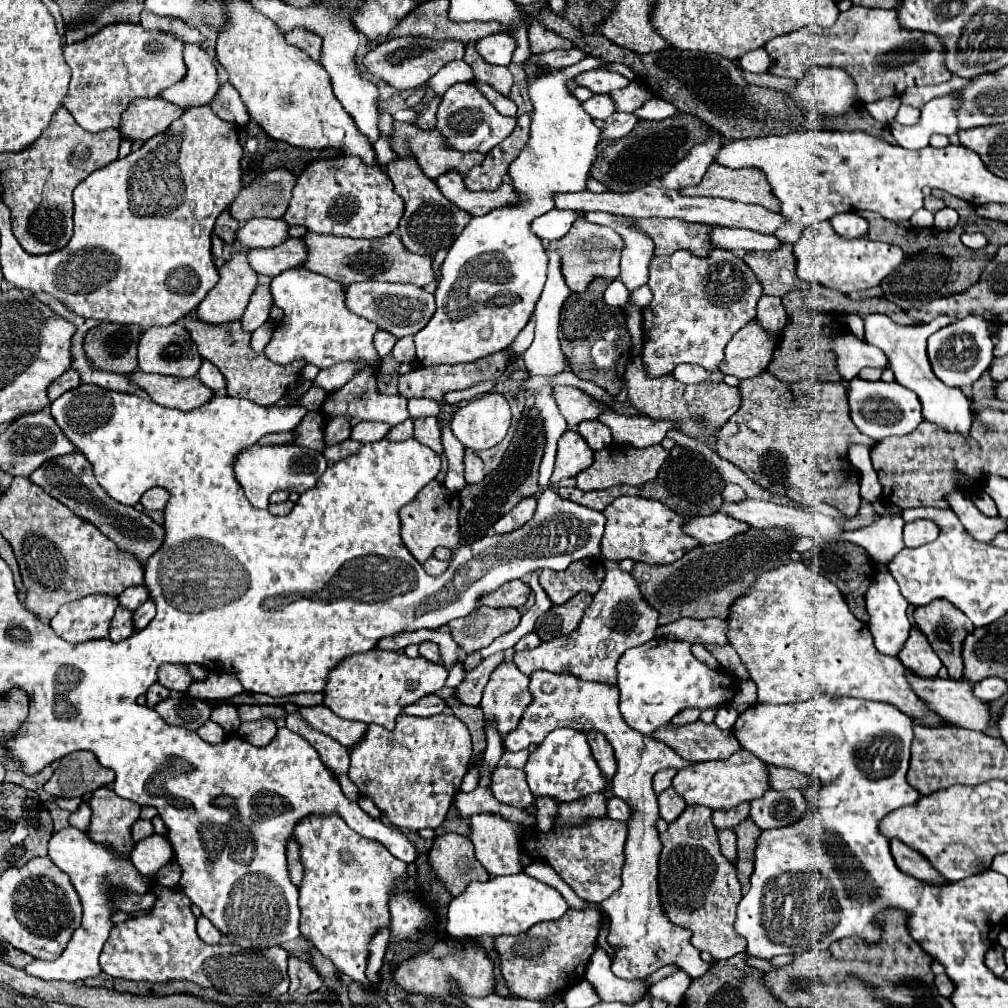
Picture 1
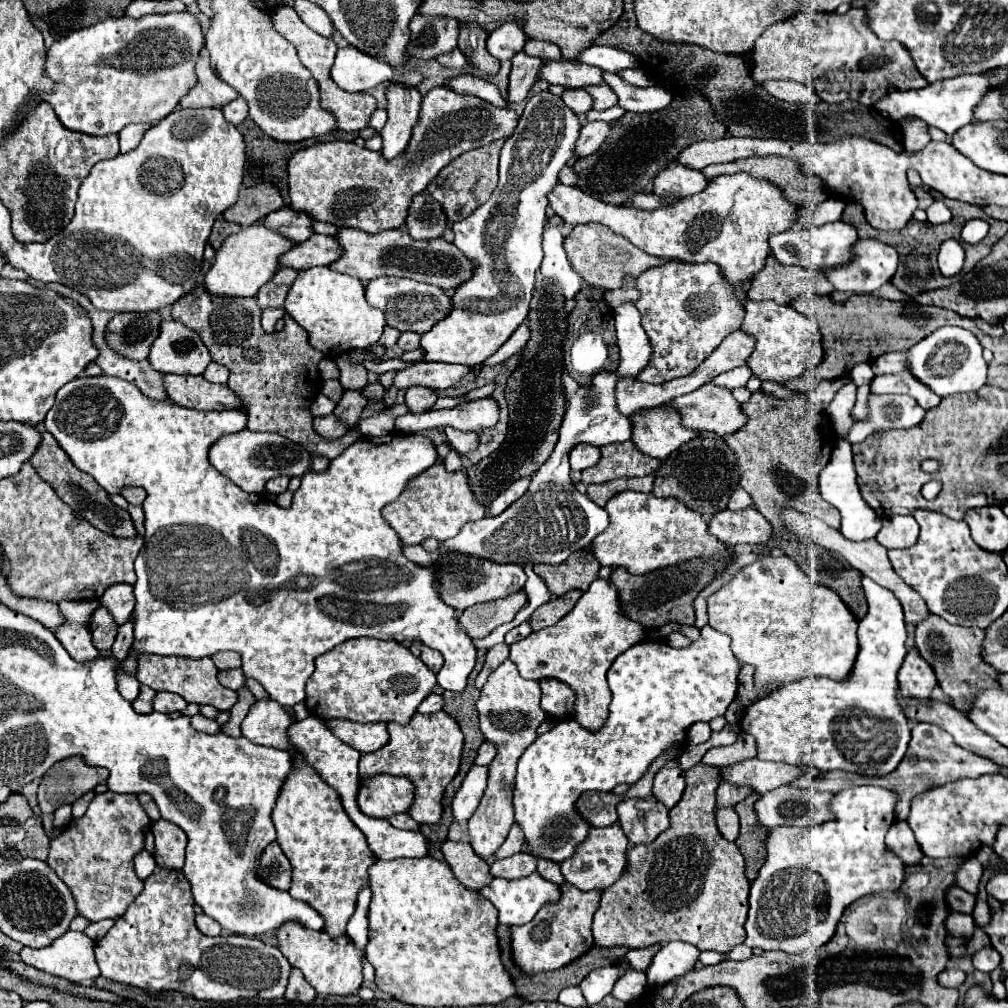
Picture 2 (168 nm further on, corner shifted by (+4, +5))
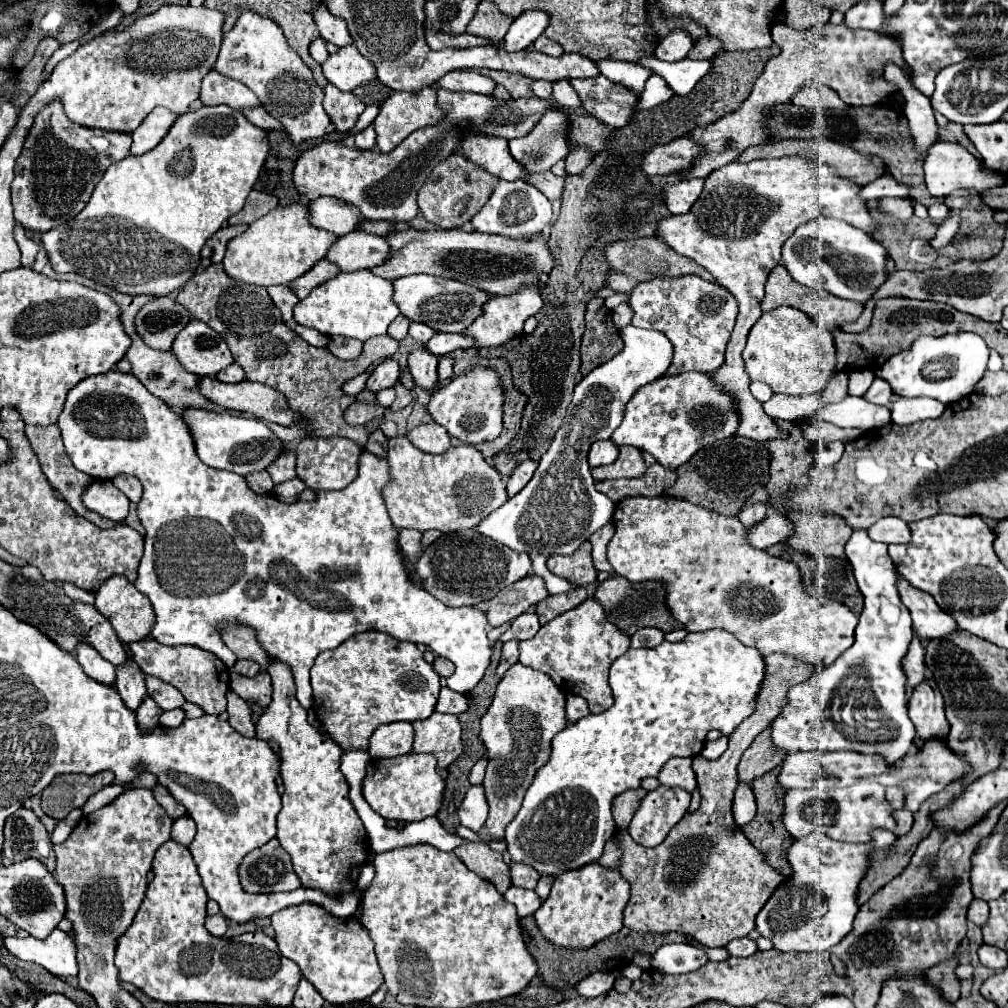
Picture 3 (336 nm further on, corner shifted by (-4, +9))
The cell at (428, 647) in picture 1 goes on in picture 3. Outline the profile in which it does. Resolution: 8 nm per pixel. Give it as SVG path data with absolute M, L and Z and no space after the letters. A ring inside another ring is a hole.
M437 657L437 659L433 661L433 669L435 669L441 677L449 677L449 675L453 673L455 665L453 665L449 659L445 659L445 657Z

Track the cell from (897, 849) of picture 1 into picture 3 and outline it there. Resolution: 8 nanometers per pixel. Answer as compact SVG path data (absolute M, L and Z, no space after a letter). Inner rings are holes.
M973 899L969 905L969 911L967 911L967 917L975 925L983 925L989 917L989 905L983 899Z

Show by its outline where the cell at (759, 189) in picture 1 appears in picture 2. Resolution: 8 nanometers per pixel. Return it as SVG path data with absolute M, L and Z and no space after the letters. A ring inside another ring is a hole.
M747 157L747 159L739 159L739 161L731 161L731 163L719 163L719 165L709 165L703 169L703 175L707 179L713 179L717 175L731 175L731 173L737 173L737 171L745 171L745 173L751 173L753 177L759 177L759 179L767 179L771 183L775 183L777 187L783 189L785 197L799 209L803 207L809 207L809 205L818 205L823 203L827 197L827 193L823 193L823 185L819 185L819 179L815 177L803 177L803 173L799 173L799 163L797 161L791 161L789 157Z

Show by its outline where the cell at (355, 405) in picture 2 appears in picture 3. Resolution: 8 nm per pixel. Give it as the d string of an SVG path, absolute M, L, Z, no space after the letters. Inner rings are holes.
M387 359L387 361L381 361L377 365L377 369L373 371L373 375L367 379L365 387L371 393L377 393L381 389L393 387L397 381L399 381L399 365L397 365L395 359Z

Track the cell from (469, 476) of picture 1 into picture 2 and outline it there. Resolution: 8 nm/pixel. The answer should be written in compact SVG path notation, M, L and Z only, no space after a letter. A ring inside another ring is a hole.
M445 427L445 435L447 435L449 445L451 445L459 455L465 455L465 453L473 451L473 449L479 445L479 435L477 435L477 433L463 433L463 431Z

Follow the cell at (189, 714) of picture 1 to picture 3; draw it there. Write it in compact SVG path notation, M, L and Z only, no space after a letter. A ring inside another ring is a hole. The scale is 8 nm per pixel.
M151 675L145 677L145 685L147 685L149 697L153 697L153 701L157 701L163 711L183 707L185 697L183 697L181 691L177 691L173 685L169 685L169 683L161 681L161 679L155 679L155 677L151 677Z

